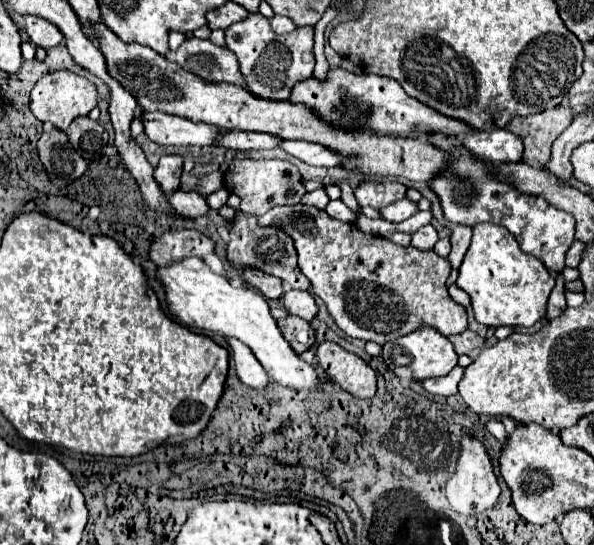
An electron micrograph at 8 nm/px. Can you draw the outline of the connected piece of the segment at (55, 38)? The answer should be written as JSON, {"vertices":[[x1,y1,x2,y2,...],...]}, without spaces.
{"vertices":[[25,16,25,30,31,42,41,48,45,46,45,50,63,42,63,34,59,32,59,28,39,16]]}

